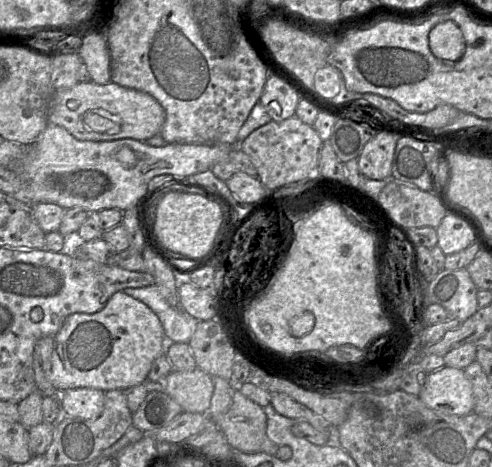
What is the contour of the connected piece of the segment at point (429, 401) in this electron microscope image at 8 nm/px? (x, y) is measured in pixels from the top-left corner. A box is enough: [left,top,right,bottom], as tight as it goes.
[418,366,473,416]

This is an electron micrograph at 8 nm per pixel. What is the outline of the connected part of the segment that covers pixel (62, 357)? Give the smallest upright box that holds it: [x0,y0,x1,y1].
[50,291,167,393]

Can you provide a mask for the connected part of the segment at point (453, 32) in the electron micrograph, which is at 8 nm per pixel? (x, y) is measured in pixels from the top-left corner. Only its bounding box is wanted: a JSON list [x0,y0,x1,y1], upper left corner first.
[429,21,466,62]

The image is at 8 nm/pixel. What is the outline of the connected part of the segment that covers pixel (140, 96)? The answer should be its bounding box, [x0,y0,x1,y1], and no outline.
[48,83,166,141]

